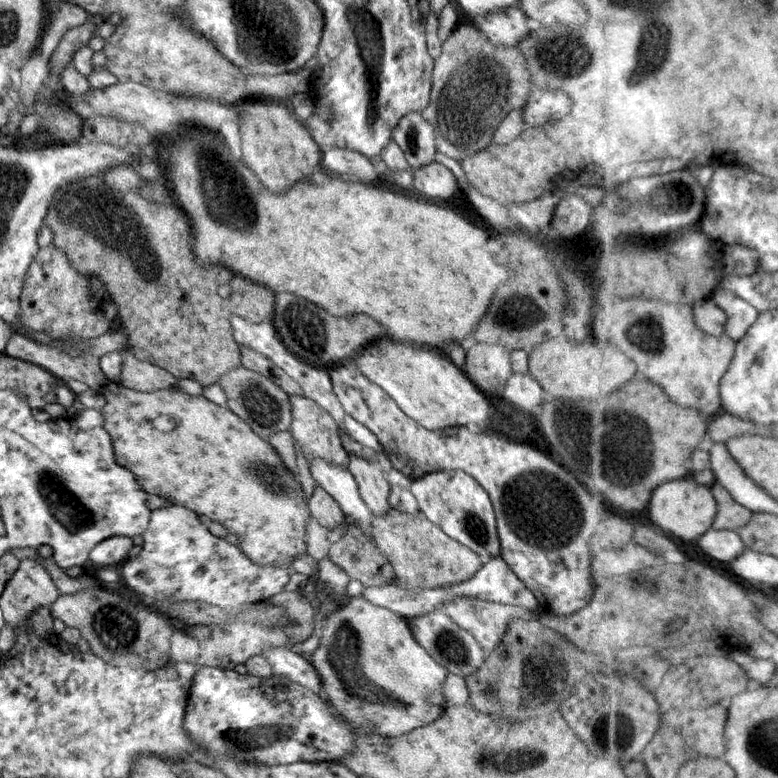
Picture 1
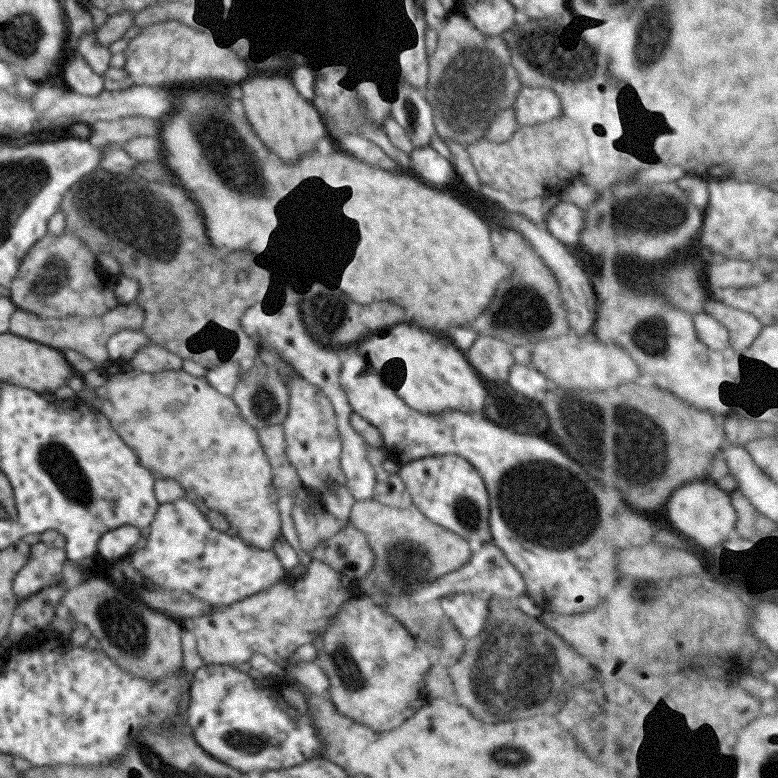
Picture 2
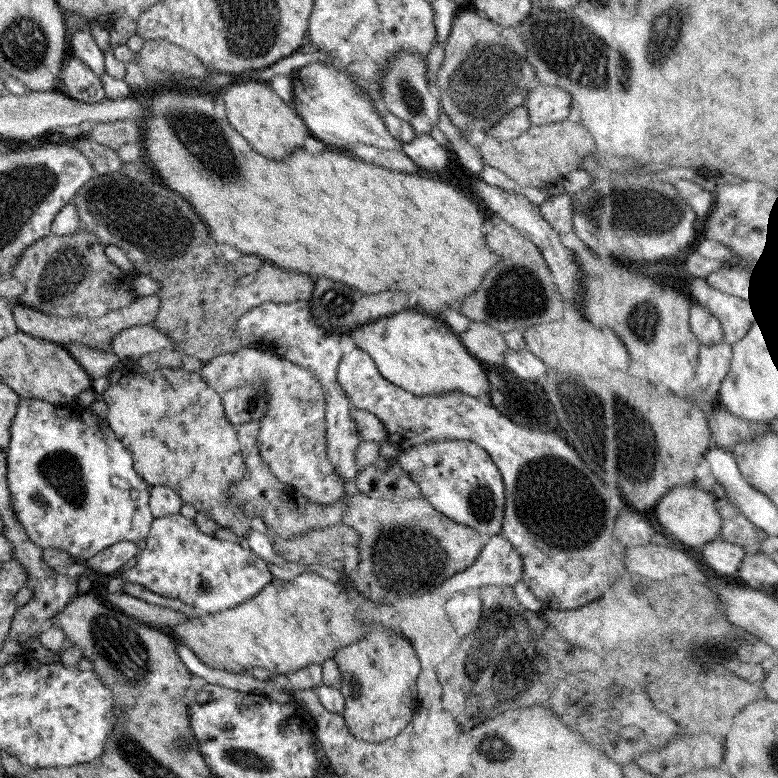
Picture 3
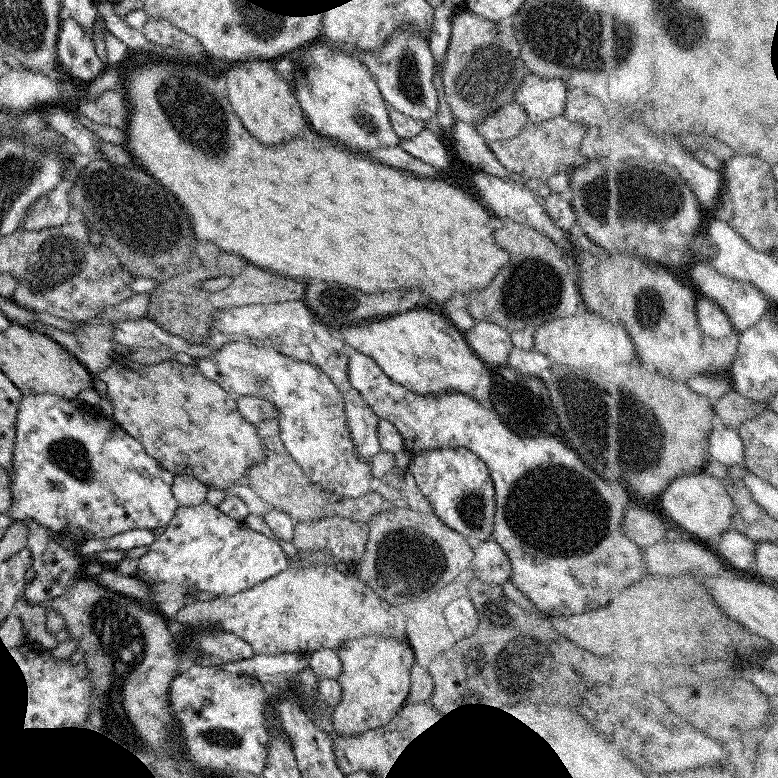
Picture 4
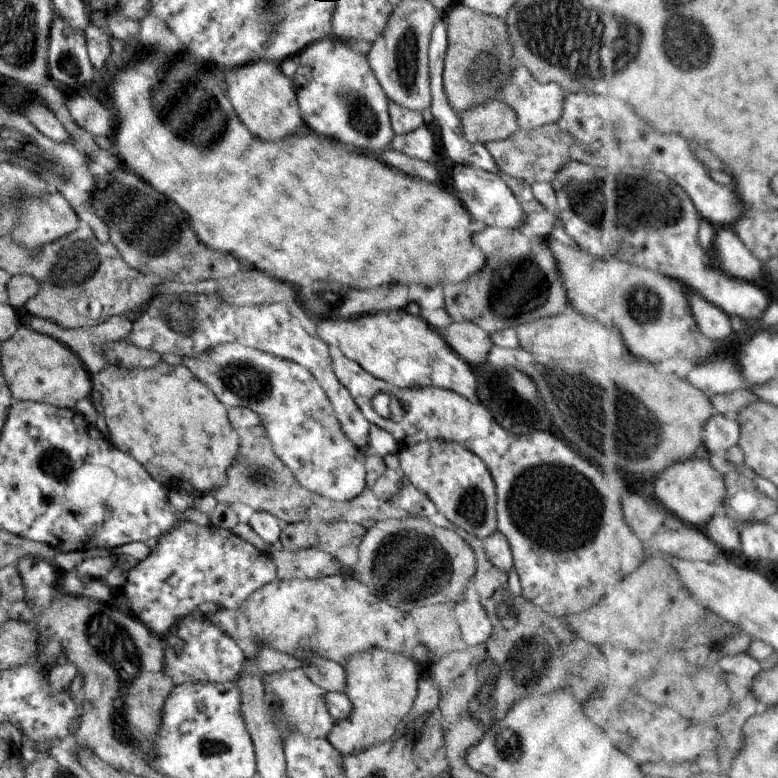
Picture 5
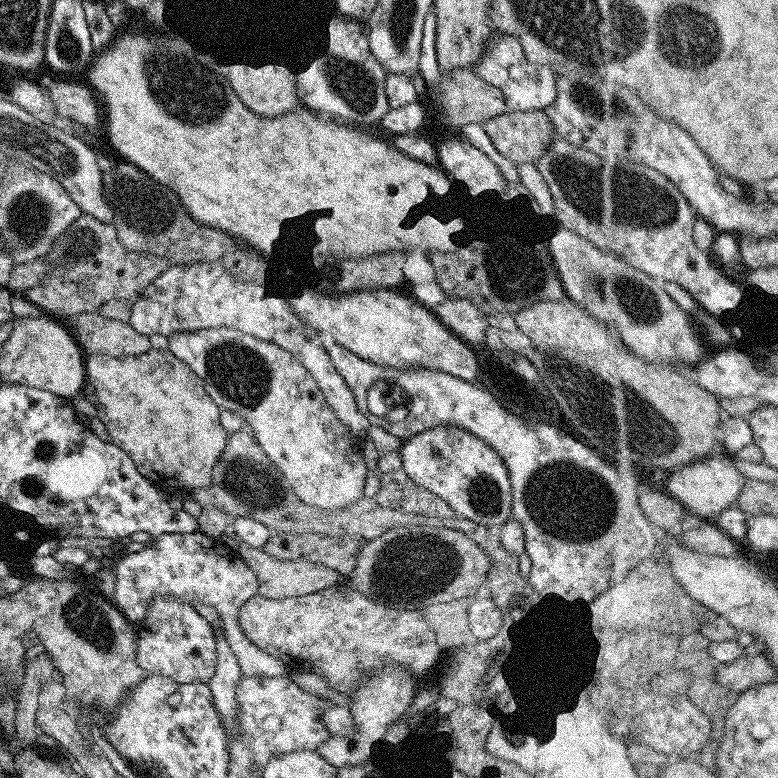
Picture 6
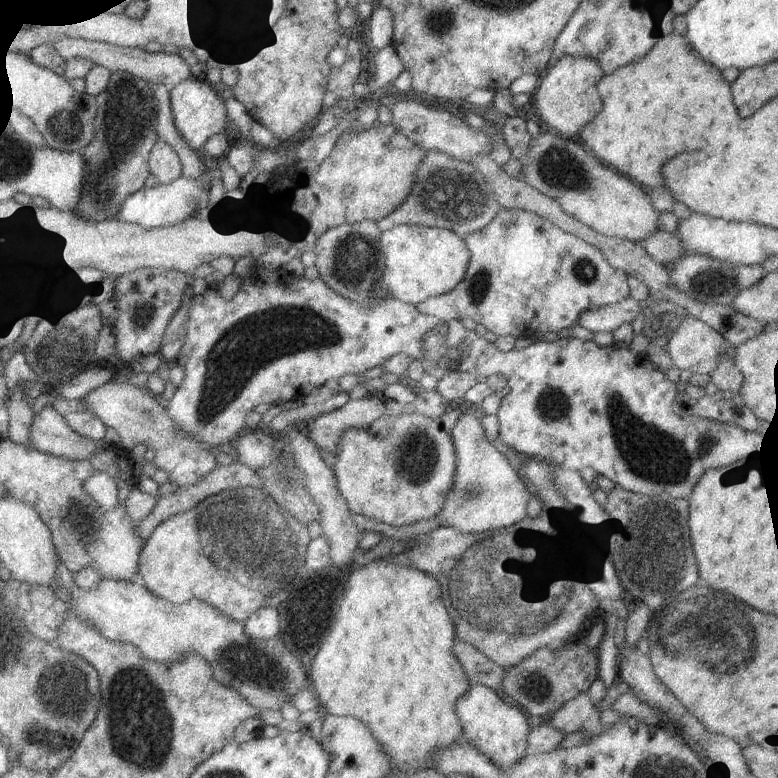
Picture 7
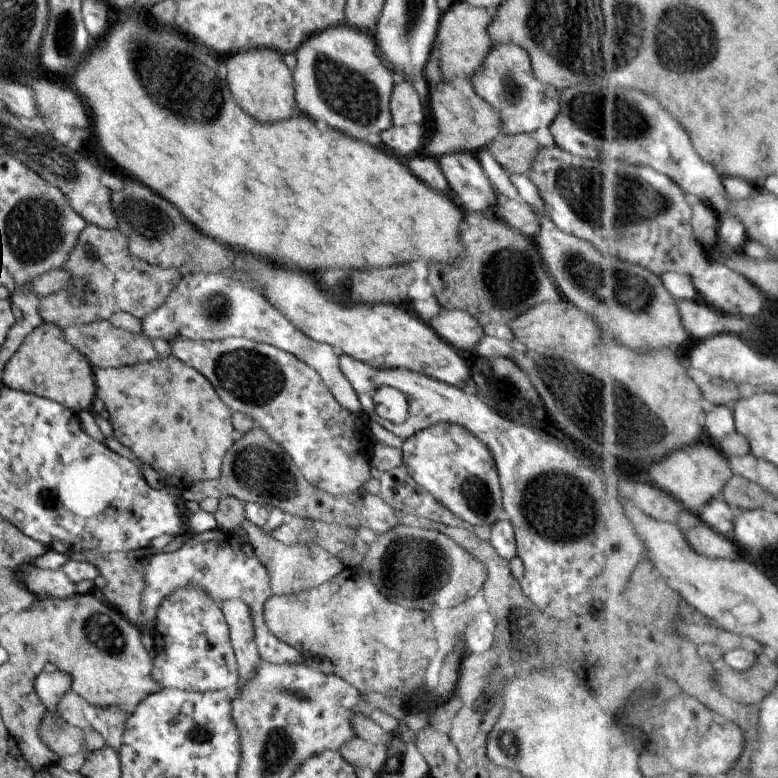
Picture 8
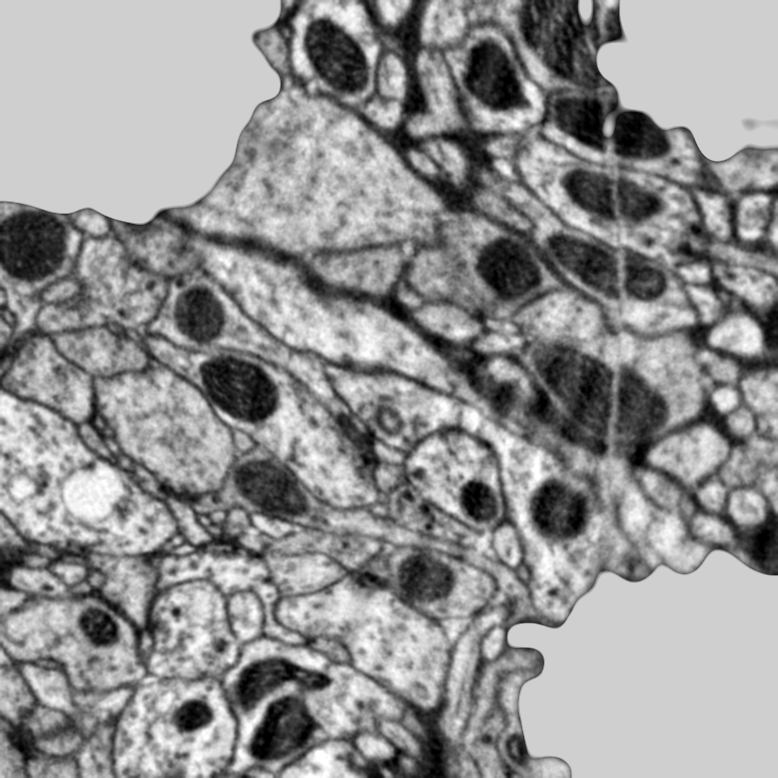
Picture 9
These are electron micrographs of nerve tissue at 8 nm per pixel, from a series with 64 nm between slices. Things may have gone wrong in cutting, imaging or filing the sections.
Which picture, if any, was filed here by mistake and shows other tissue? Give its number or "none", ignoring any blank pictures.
7

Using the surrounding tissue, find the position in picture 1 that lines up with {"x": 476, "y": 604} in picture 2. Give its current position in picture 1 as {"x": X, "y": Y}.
{"x": 487, "y": 614}

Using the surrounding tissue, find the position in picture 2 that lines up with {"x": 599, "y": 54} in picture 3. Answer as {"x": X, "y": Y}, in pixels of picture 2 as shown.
{"x": 585, "y": 49}

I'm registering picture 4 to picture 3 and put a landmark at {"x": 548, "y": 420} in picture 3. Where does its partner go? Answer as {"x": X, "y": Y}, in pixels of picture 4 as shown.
{"x": 549, "y": 426}

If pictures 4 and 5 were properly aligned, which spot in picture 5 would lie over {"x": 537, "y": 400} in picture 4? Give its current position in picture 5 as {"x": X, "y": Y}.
{"x": 528, "y": 400}

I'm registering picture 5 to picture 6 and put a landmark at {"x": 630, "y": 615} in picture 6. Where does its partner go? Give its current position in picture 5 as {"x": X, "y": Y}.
{"x": 632, "y": 624}

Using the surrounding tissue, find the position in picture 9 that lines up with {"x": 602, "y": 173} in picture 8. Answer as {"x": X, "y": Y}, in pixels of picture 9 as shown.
{"x": 606, "y": 177}

